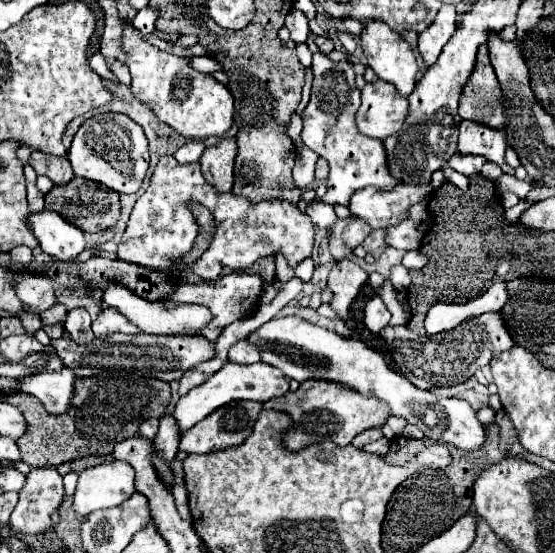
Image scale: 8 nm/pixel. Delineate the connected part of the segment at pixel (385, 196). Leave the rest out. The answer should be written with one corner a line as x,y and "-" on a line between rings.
395,185
391,191
367,187
351,197
351,213
365,219
373,229
387,229
409,215
409,207
431,193
429,185

